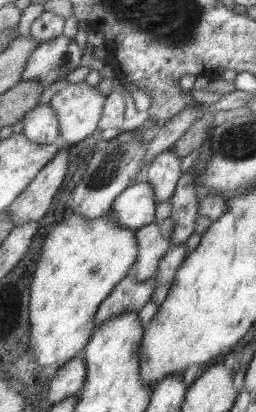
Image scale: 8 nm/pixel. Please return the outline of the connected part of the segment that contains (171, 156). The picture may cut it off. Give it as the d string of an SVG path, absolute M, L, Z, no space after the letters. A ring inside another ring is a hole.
M172 148L153 157L144 174L144 180L154 191L154 201L166 201L173 194L180 178L180 157Z

